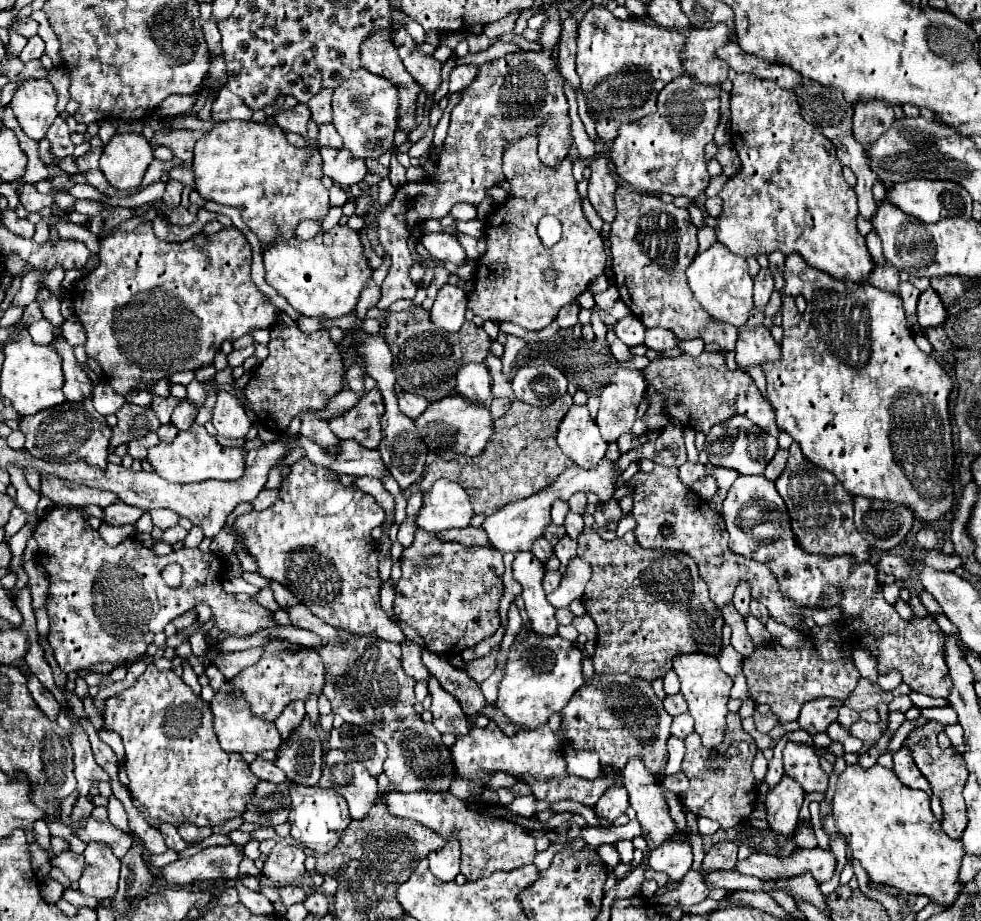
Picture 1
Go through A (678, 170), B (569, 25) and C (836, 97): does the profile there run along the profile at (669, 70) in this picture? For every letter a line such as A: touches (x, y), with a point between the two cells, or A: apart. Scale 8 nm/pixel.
A: touches (649, 113)
B: touches (575, 55)
C: apart

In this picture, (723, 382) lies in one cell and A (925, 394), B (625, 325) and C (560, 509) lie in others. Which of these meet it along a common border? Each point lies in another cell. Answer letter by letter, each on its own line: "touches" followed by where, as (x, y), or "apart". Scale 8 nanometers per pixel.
A: touches (775, 413)
B: apart
C: apart

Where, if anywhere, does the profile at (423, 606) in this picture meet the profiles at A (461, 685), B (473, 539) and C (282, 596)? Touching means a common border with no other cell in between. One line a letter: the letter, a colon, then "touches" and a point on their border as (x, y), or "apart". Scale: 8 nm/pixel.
A: touches (436, 653)
B: touches (461, 543)
C: apart

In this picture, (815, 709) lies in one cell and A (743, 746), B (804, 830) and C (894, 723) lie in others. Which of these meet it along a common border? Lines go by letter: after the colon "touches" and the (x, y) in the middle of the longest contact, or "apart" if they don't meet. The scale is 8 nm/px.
A: apart
B: apart
C: apart

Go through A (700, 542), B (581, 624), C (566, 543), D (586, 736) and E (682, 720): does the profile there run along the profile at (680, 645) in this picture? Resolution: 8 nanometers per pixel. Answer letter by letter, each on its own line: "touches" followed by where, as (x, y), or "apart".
A: touches (689, 556)
B: touches (595, 625)
C: touches (577, 547)
D: touches (624, 673)
E: apart

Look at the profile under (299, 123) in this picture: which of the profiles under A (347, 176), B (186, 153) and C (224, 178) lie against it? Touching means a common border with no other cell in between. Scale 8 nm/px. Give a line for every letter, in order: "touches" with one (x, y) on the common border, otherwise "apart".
A: apart
B: apart
C: touches (280, 127)

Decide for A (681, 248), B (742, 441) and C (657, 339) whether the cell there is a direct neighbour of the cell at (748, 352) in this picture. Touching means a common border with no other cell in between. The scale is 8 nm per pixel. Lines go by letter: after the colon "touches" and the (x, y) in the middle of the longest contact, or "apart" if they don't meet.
A: touches (737, 339)
B: apart
C: apart

